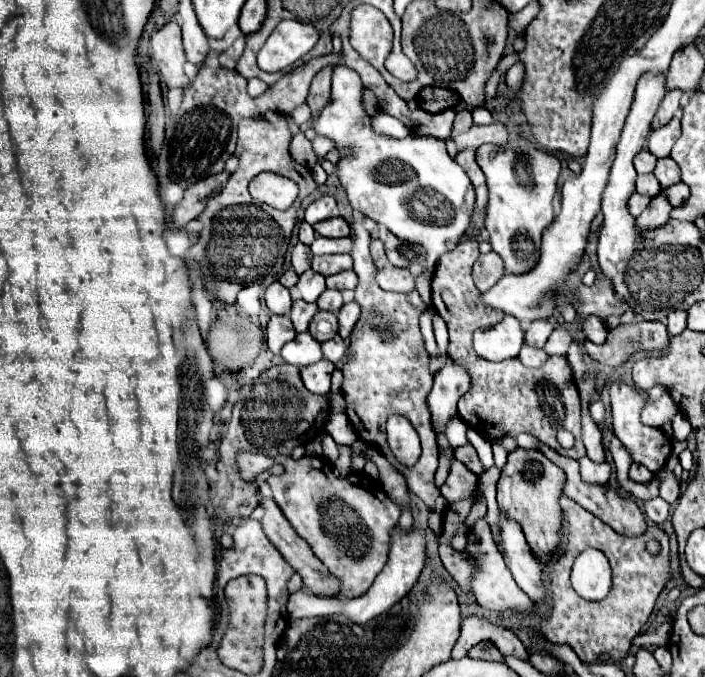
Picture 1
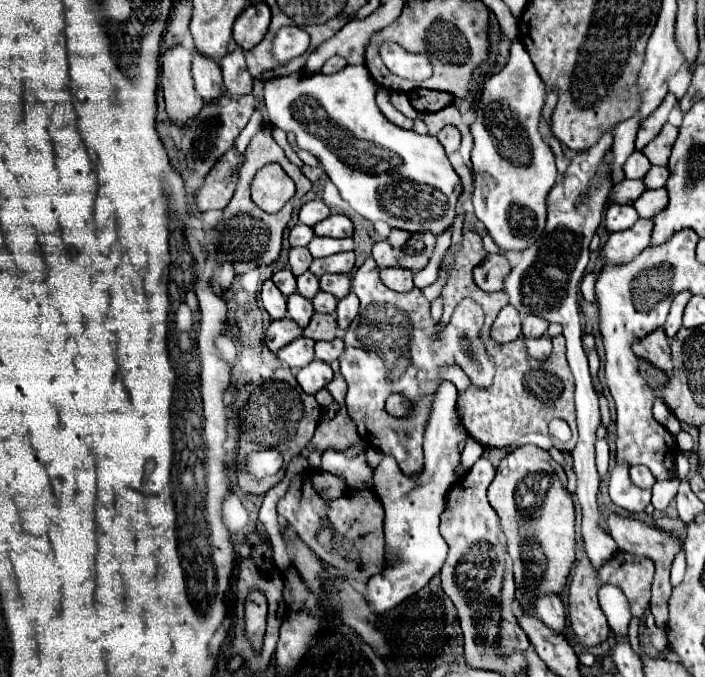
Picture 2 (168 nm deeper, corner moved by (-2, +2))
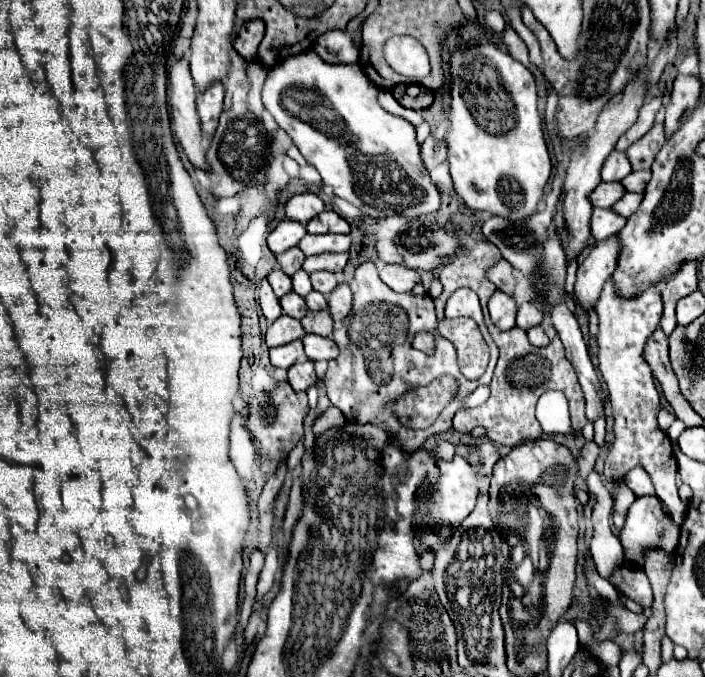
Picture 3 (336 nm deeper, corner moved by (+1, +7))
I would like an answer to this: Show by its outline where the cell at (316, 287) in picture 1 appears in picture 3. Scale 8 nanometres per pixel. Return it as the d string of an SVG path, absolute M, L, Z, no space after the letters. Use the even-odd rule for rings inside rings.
M298 270L298 272L292 276L292 290L294 290L296 294L300 294L302 298L312 292L310 278L308 278L308 274L306 274L304 270Z

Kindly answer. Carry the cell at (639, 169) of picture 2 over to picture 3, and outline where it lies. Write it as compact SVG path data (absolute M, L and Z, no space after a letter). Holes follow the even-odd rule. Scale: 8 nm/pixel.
M614 150L614 152L610 152L608 160L604 162L600 178L602 178L602 182L620 182L630 172L632 172L632 168L630 168L630 162L628 162L626 154Z

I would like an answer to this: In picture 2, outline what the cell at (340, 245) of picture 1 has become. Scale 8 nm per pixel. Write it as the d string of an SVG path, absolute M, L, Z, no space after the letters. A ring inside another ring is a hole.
M313 237L307 245L313 257L329 257L343 251L353 251L353 239L329 239L329 237Z

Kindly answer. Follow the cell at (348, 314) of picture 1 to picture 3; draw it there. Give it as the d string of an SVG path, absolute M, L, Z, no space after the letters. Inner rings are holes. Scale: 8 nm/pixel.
M338 284L334 292L328 296L328 310L336 322L344 320L352 308L352 292L348 284Z

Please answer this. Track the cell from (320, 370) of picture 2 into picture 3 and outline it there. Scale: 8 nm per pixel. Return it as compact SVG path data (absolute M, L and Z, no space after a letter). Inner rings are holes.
M302 360L302 362L296 362L294 366L290 366L290 368L288 368L288 384L290 384L292 390L296 390L296 392L308 390L312 384L316 384L314 362Z

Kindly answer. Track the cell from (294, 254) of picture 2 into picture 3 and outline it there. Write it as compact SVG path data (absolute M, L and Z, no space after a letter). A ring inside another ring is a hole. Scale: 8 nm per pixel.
M290 248L290 250L282 252L282 254L276 254L276 260L278 260L278 264L280 264L280 268L282 268L282 272L286 276L294 276L302 268L304 258L306 256L302 254L300 248Z

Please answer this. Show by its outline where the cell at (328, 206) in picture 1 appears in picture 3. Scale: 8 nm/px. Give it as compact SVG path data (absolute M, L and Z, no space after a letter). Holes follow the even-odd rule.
M296 194L292 196L286 206L284 206L284 212L286 212L286 218L290 220L296 220L300 224L306 224L310 218L314 218L316 214L320 214L324 210L324 202L316 196L316 194Z

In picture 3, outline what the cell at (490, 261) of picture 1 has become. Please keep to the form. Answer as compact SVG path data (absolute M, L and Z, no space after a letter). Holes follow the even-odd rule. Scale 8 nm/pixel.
M500 260L496 266L492 266L488 270L488 278L496 284L498 290L506 292L508 296L514 294L514 286L516 286L516 278L514 278L514 268L510 262Z

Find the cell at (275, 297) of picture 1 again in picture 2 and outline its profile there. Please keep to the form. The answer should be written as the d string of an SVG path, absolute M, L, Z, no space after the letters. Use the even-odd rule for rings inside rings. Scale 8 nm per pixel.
M271 279L263 283L261 299L263 299L263 305L265 305L267 313L271 315L271 319L283 319L283 317L287 317L287 299L285 299L283 293L273 285Z

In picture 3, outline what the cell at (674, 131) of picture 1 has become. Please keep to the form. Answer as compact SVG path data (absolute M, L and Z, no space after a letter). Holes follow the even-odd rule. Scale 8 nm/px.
M654 126L650 128L636 144L632 144L628 150L626 150L626 156L632 164L632 172L638 172L638 170L650 170L654 158L656 158L656 152L660 152L660 148L664 146L666 142L666 136L664 136L664 126Z

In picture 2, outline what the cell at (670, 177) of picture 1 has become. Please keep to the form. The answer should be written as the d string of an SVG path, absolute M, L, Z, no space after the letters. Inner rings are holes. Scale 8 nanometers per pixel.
M651 167L649 173L643 177L643 181L645 181L647 189L659 189L659 187L665 187L669 173L671 171L667 167Z

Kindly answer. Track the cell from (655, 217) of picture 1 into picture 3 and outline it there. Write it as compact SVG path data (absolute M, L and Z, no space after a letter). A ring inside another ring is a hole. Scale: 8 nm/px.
M610 236L596 242L592 252L580 262L574 284L574 300L584 312L590 312L600 296L602 286L616 268L616 256L620 252L618 236Z

